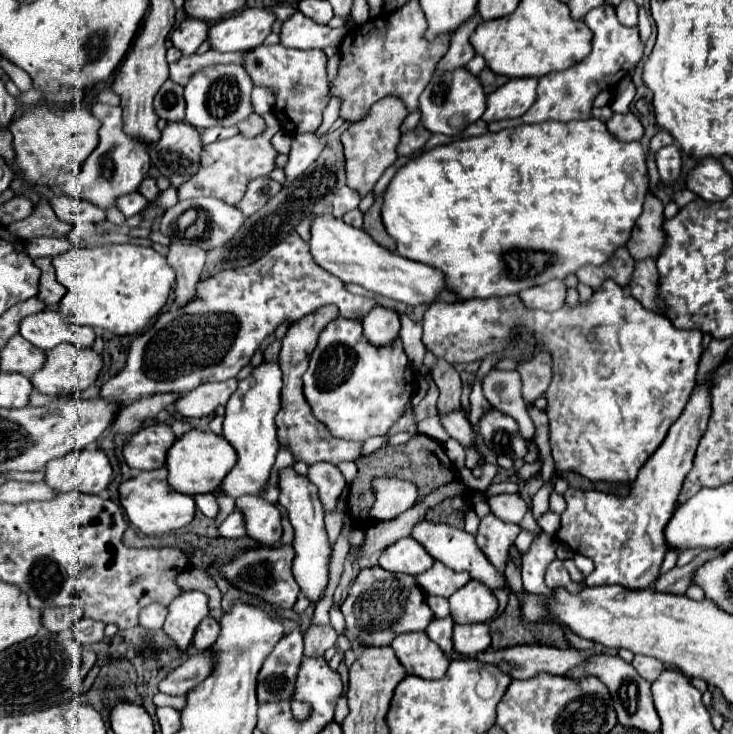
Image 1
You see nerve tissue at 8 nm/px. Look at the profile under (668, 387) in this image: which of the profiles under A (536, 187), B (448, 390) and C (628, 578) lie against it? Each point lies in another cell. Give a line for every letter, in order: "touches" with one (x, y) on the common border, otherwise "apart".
A: touches (490, 297)
B: touches (445, 360)
C: touches (665, 436)

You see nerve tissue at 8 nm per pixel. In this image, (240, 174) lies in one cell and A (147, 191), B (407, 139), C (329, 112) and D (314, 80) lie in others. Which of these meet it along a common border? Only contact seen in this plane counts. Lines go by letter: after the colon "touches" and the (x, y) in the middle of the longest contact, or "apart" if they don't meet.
A: apart
B: apart
C: apart
D: touches (275, 116)

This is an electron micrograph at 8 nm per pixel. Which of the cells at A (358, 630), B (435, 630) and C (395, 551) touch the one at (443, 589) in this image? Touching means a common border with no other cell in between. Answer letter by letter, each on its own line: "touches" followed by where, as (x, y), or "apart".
A: touches (419, 586)
B: apart
C: touches (426, 569)

